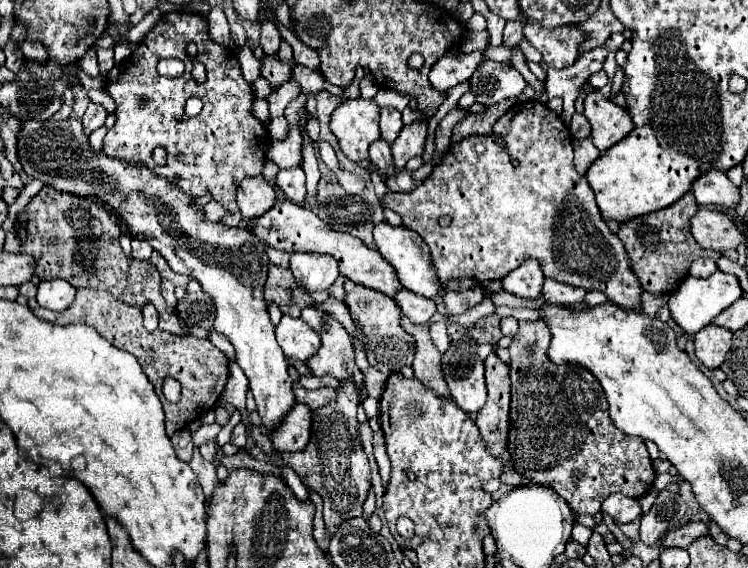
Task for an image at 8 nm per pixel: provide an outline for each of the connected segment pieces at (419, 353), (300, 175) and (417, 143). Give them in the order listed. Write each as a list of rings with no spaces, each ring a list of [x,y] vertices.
[[[404,314],[400,316],[400,324],[402,328],[414,338],[416,342],[416,356],[414,356],[414,376],[428,388],[436,390],[436,394],[440,396],[448,396],[448,388],[446,382],[442,382],[442,370],[440,370],[440,356],[442,352],[432,344],[430,340],[430,326],[436,318],[432,318],[426,324],[412,324]]]
[[[286,168],[280,170],[276,176],[276,184],[286,192],[286,198],[302,204],[306,196],[306,184],[304,184],[304,170],[302,168]]]
[[[414,122],[410,126],[404,126],[398,138],[392,142],[394,166],[402,170],[410,158],[422,156],[424,144],[426,144],[426,122]]]

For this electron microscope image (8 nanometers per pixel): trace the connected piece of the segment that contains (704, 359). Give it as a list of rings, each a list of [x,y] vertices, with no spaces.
[[[708,324],[706,328],[702,328],[702,332],[694,336],[694,354],[706,368],[710,370],[720,368],[730,350],[730,340],[732,340],[730,330]]]

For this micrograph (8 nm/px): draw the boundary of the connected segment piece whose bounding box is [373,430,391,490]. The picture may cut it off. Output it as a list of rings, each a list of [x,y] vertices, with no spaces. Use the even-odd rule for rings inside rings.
[[[379,430],[373,439],[373,447],[374,447],[374,456],[377,460],[377,464],[379,467],[379,473],[381,475],[382,484],[384,489],[386,490],[388,487],[388,483],[390,480],[390,472],[391,472],[391,464],[386,453],[386,445],[384,440],[384,433],[382,430]]]

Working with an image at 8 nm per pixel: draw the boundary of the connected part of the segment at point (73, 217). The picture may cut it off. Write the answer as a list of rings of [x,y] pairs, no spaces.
[[[44,186],[16,218],[14,232],[20,238],[20,252],[30,254],[36,260],[36,276],[40,280],[62,278],[74,288],[108,290],[118,300],[138,308],[154,304],[160,314],[160,328],[176,336],[186,336],[176,312],[160,294],[162,278],[156,266],[124,254],[120,248],[122,230],[100,204],[70,196],[68,192],[54,192],[54,188]]]

